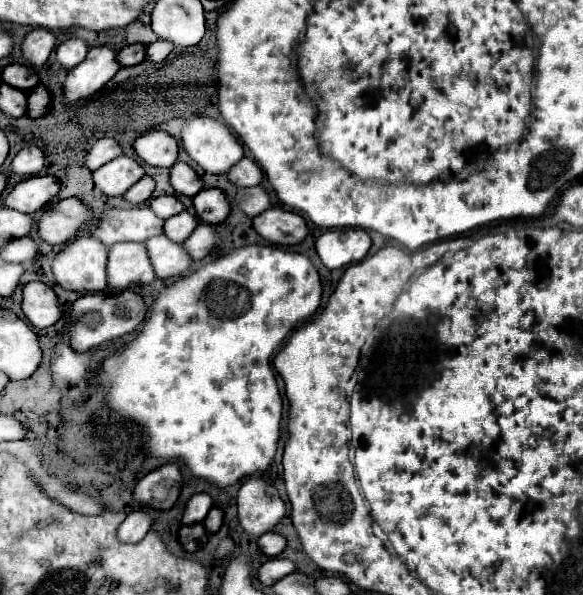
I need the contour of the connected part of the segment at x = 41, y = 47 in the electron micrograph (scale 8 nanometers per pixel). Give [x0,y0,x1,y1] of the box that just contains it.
[21,28,55,66]

